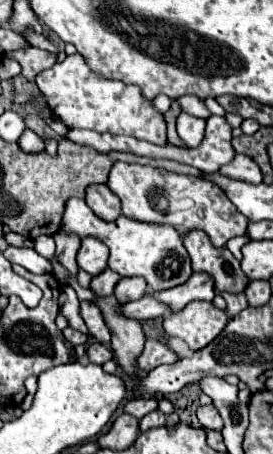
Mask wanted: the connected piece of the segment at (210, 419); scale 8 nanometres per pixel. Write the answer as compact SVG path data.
M213 405L199 407L199 409L197 409L197 419L199 419L199 423L201 423L205 429L215 429L215 431L221 431L221 429L223 429L221 415L217 413L217 409L215 409Z

